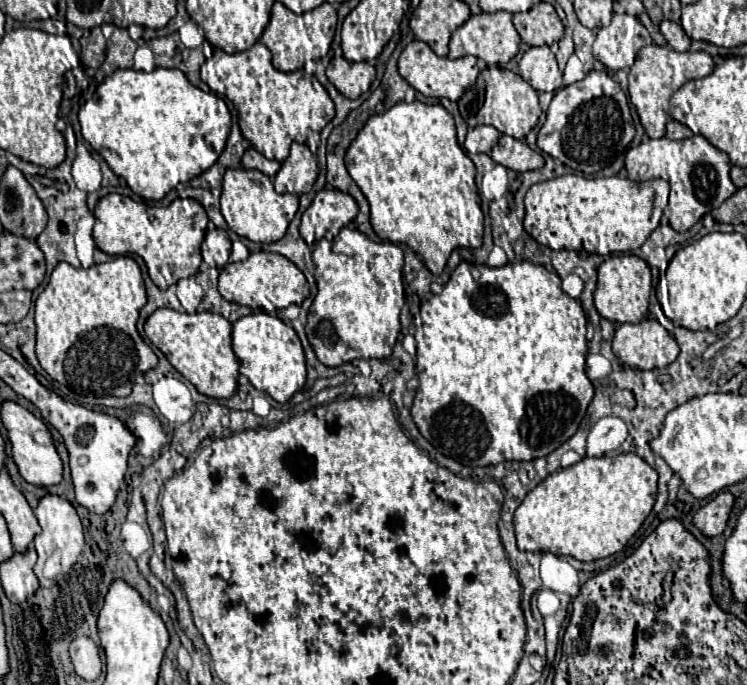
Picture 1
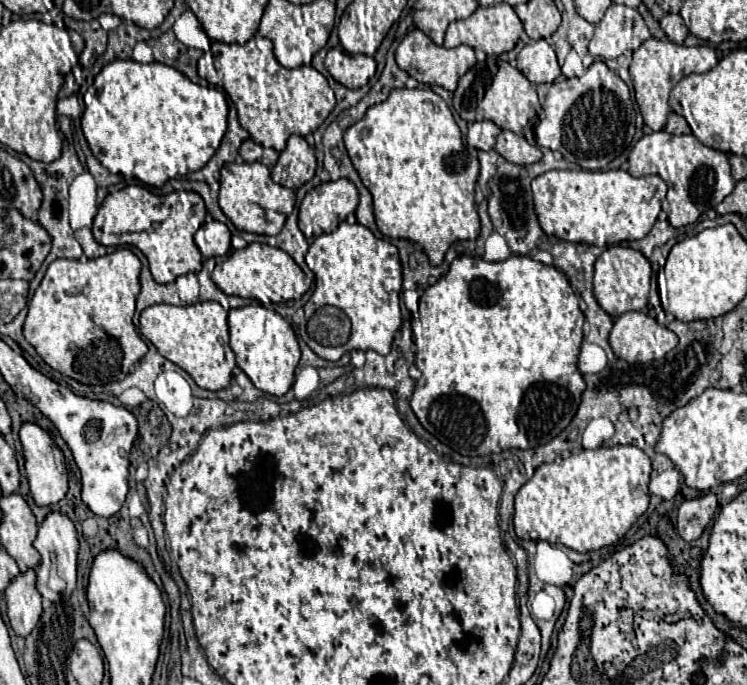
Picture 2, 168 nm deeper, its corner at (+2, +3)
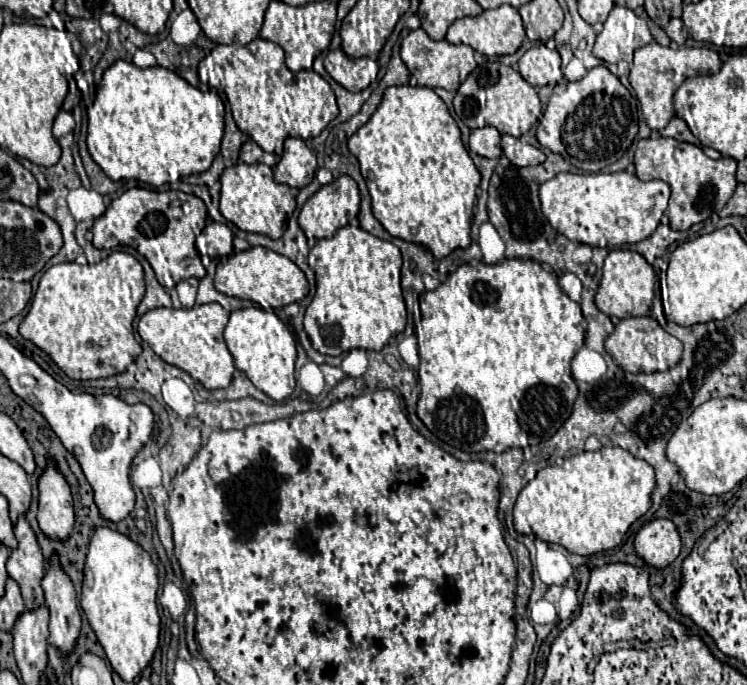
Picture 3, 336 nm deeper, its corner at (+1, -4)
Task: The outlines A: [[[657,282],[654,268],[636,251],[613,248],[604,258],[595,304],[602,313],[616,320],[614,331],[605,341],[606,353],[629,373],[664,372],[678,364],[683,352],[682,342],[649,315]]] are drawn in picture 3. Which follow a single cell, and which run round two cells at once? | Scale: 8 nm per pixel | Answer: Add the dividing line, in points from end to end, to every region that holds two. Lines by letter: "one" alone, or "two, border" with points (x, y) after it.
A: two, border (648, 314), (626, 316), (616, 321)

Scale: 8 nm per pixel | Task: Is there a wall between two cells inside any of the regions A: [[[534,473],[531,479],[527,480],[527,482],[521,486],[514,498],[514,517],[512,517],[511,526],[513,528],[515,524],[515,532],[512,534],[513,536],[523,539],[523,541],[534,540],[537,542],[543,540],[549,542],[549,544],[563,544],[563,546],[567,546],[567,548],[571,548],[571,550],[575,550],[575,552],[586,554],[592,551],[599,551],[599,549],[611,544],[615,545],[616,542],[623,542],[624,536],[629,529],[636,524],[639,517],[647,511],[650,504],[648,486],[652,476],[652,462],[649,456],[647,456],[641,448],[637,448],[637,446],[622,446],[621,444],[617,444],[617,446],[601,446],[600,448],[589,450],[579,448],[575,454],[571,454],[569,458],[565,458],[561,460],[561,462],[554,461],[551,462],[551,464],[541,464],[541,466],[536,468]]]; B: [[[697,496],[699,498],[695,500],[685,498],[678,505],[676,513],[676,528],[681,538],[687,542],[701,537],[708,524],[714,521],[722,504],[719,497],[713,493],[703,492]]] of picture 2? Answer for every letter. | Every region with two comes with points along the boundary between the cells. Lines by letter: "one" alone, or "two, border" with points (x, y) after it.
A: one
B: one

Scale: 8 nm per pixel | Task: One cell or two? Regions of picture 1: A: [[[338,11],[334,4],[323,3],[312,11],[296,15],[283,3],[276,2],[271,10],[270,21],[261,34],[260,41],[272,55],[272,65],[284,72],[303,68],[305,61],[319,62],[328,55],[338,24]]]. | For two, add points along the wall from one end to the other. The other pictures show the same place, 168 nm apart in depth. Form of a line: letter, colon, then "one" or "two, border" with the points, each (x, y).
A: one

